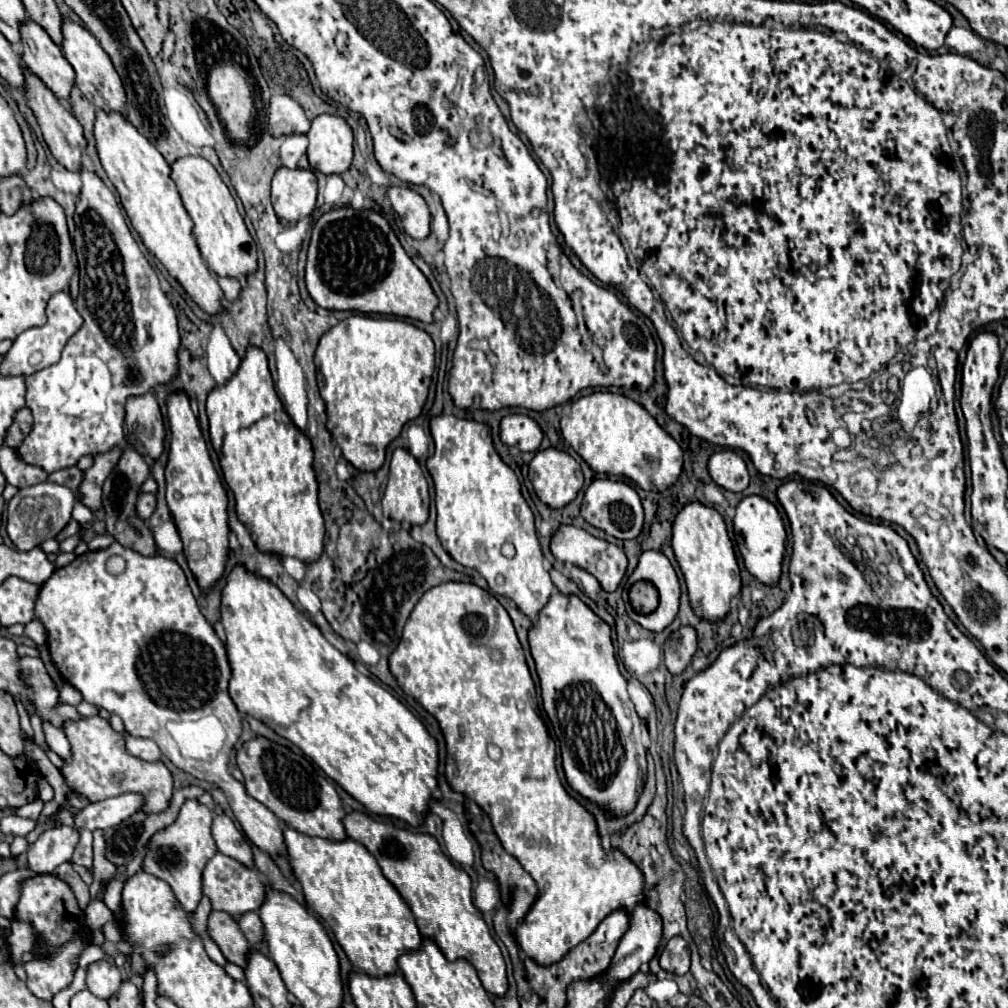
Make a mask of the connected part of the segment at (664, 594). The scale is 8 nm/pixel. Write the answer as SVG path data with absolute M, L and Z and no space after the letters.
M644 551L640 555L636 571L628 579L628 585L634 585L638 581L652 583L658 589L660 603L658 603L658 609L648 615L636 613L628 603L628 615L644 629L650 629L650 631L666 629L674 621L678 613L678 601L680 601L680 583L672 563L662 551Z

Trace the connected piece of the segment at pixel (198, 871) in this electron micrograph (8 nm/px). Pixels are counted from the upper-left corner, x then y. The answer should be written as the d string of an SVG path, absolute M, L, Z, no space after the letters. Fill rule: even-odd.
M188 799L182 805L176 821L156 831L156 835L152 835L152 839L148 841L146 857L142 861L144 871L148 871L150 875L156 875L158 879L166 881L172 887L176 903L188 915L194 913L194 909L202 899L202 871L206 863L212 859L212 855L216 855L218 851L210 833L212 819L214 819L214 811L198 803L196 799Z

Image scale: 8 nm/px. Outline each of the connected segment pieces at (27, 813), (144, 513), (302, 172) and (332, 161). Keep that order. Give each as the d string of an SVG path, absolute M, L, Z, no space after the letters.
M36 797L32 803L26 803L24 807L18 807L18 809L16 809L16 815L20 815L20 817L30 817L30 819L38 819L40 813L42 813L42 809L44 809L44 803L42 803L40 797Z
M142 493L138 497L138 505L136 507L138 507L138 515L148 521L156 511L156 495L154 493Z
M280 167L272 179L272 205L278 217L298 221L314 211L318 183L310 169Z
M330 113L318 115L306 137L310 141L308 161L314 171L322 171L324 175L348 171L352 163L354 135L344 117Z

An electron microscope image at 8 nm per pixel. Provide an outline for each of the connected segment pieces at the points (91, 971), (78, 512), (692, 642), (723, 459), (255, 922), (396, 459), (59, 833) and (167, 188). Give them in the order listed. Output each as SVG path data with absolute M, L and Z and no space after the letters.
M96 961L88 967L86 985L96 997L108 1001L110 997L114 997L118 993L120 985L122 985L122 975L116 965L112 965L108 961Z
M76 503L74 511L72 511L72 519L76 519L80 525L84 525L84 523L88 523L92 519L92 511L88 507L84 507L82 503Z
M682 625L678 631L672 631L668 641L664 643L666 667L672 675L678 675L686 669L692 655L696 653L696 645L698 645L698 635L694 627Z
M732 449L716 451L708 461L708 471L714 483L728 491L744 491L750 481L744 459Z
M250 911L250 913L242 915L242 919L240 919L240 923L238 923L238 925L240 925L242 933L246 935L248 943L258 945L258 943L264 939L264 925L262 925L260 915L258 915L256 911Z
M396 449L392 453L390 461L390 473L388 473L388 485L384 489L381 498L383 515L396 519L400 523L410 523L410 525L422 525L428 519L428 507L430 507L430 497L428 497L428 483L422 473L422 467L418 465L416 457L410 455L406 449Z
M74 827L46 829L28 847L28 869L34 873L52 873L60 863L72 859L72 853L80 841L80 833Z
M96 111L94 137L102 167L108 179L114 183L120 203L126 209L126 215L140 235L144 247L168 269L168 273L184 287L190 299L204 313L218 315L224 311L224 291L204 263L200 249L196 247L196 239L192 239L192 219L188 219L188 213L180 203L176 183L172 183L170 177L170 165L156 151L156 147L118 113Z

